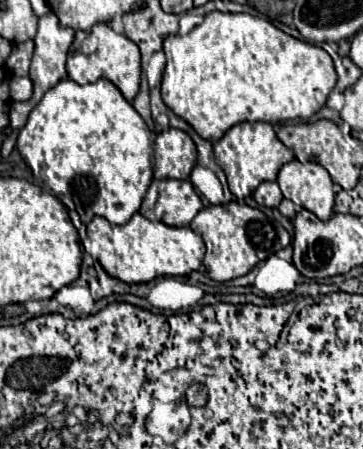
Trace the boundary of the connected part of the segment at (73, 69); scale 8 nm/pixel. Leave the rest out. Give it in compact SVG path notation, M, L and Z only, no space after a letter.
M95 24L91 30L87 32L79 30L75 34L73 46L67 56L67 74L77 84L97 82L99 78L107 78L121 90L121 94L129 102L133 102L141 82L141 54L137 44L131 42L127 36L115 34L107 24Z

